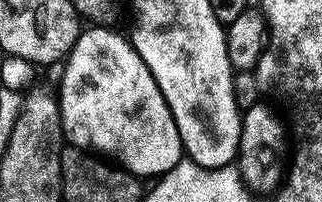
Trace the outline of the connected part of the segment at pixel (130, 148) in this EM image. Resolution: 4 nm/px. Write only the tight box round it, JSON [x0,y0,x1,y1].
[57,25,185,175]

